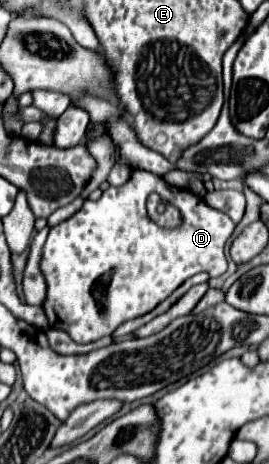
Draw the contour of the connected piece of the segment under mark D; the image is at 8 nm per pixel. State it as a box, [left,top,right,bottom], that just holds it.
[41,169,235,343]

